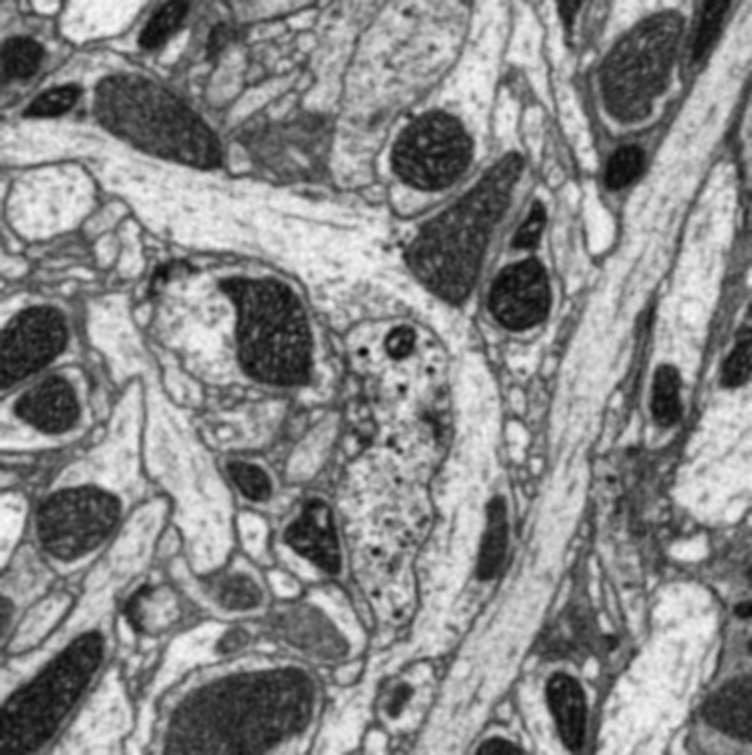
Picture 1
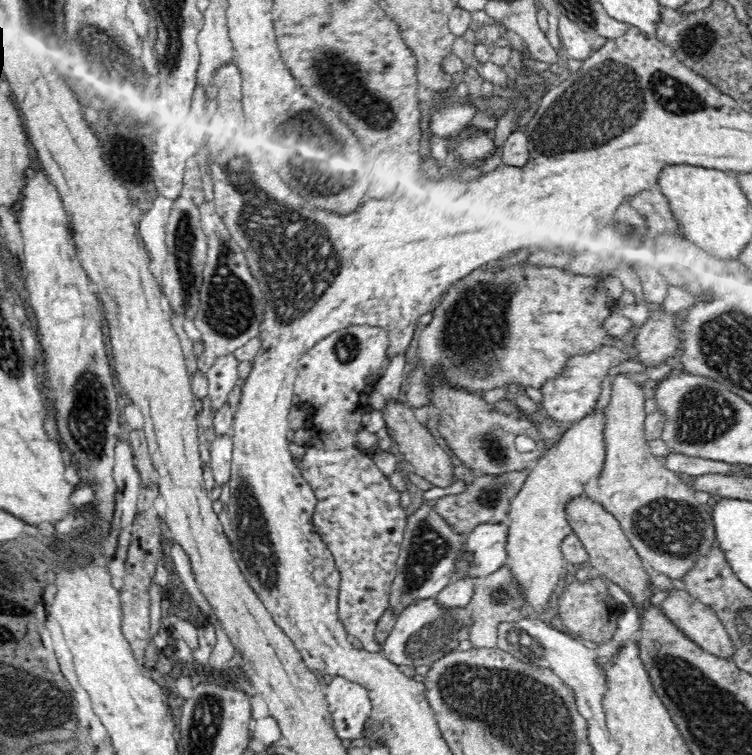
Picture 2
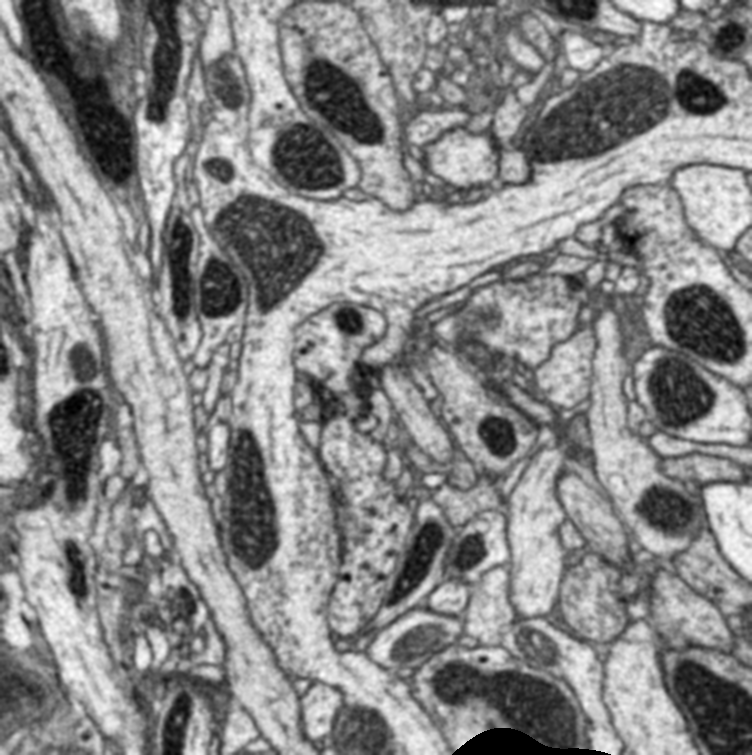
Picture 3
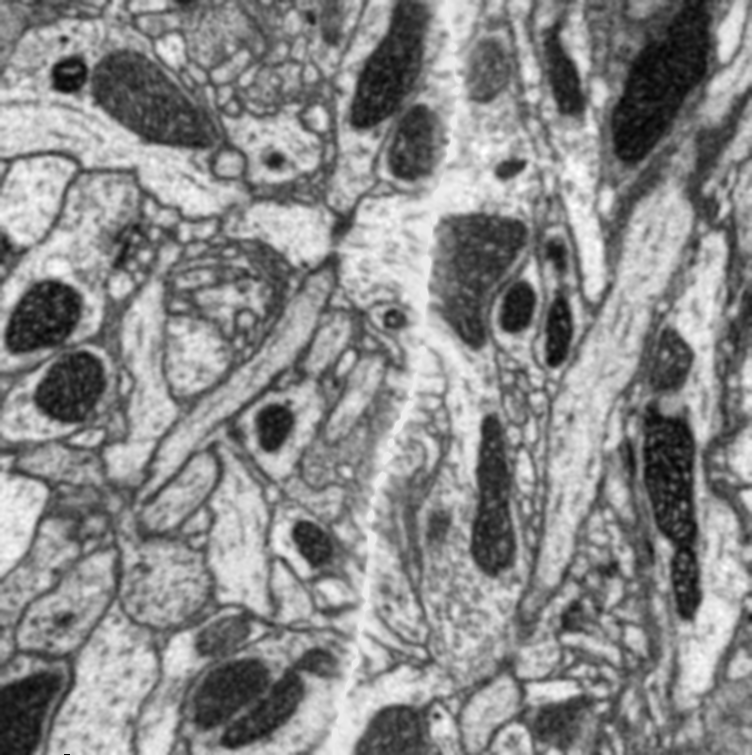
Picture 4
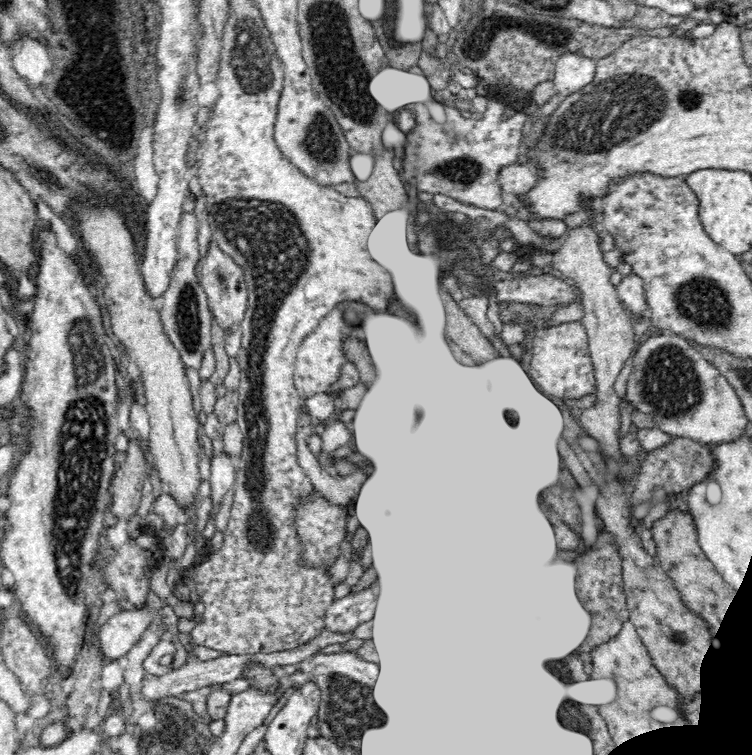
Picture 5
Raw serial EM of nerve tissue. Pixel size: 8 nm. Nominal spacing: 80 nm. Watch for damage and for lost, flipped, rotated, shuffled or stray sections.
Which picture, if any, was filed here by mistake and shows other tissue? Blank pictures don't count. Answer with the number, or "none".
none

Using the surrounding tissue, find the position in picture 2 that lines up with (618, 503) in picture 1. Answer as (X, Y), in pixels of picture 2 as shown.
(140, 516)

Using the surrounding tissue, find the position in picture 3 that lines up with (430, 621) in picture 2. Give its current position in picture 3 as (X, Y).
(428, 617)

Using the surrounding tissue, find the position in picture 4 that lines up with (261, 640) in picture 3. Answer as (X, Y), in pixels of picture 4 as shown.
(491, 658)

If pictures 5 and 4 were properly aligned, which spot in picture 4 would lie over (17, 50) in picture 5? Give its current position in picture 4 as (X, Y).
(740, 29)

